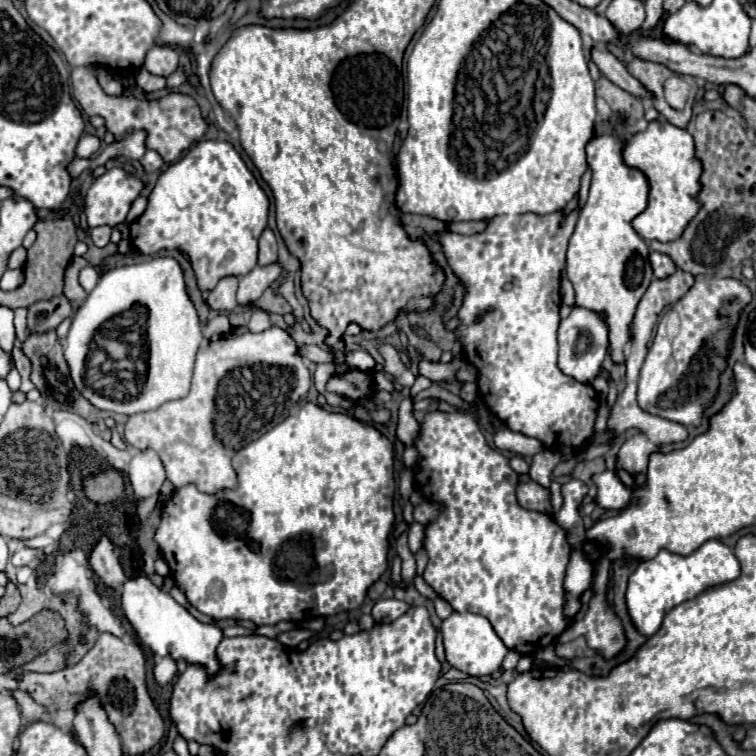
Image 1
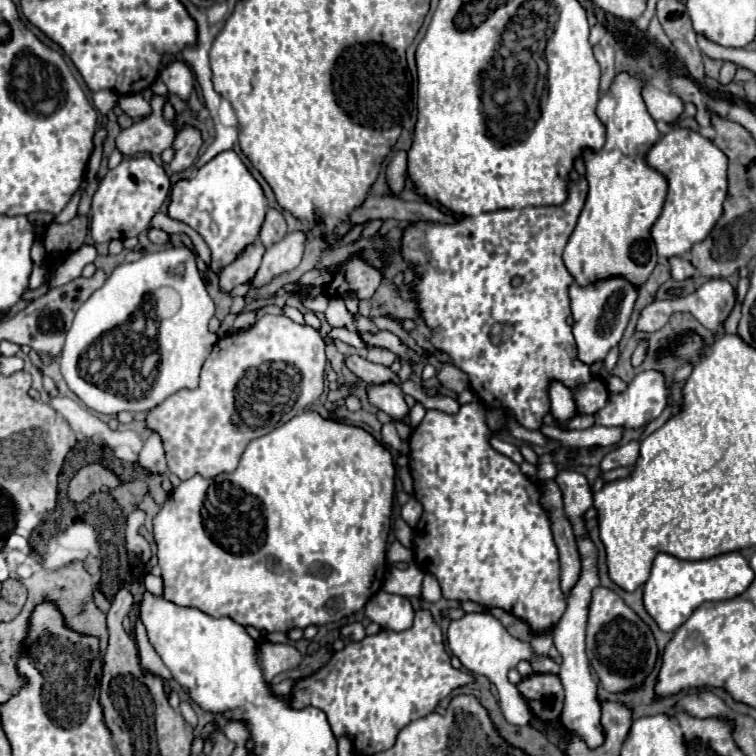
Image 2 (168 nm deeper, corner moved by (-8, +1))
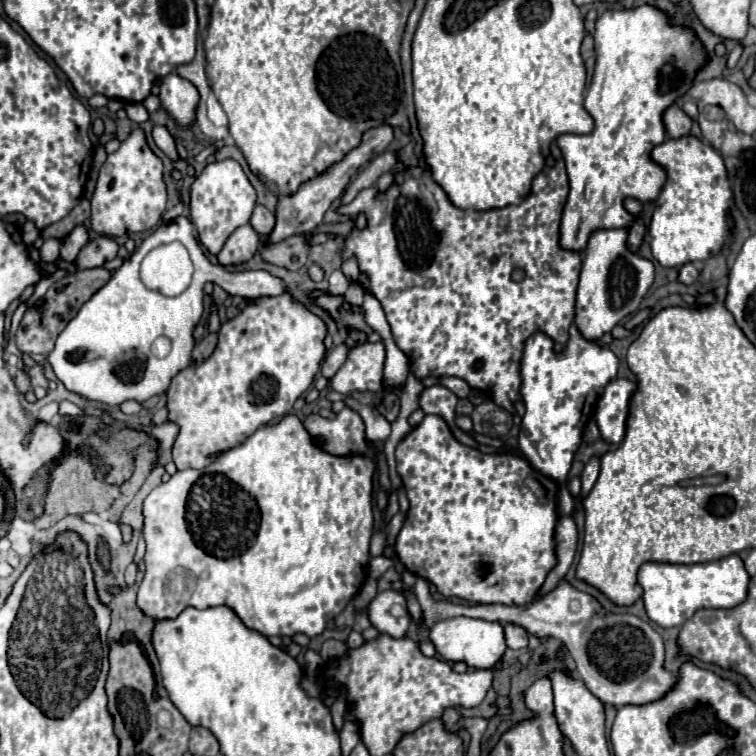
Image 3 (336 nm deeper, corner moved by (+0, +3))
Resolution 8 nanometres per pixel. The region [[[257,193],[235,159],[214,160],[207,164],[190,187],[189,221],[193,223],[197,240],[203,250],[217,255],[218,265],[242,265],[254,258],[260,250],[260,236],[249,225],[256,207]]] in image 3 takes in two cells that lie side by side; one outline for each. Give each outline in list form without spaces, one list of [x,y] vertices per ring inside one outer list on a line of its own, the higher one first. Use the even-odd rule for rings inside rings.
[[[235,159],[214,160],[207,164],[190,187],[189,221],[193,223],[197,240],[203,250],[217,255],[237,227],[249,224],[256,207],[257,193]]]
[[[249,224],[237,227],[217,253],[218,265],[242,265],[254,258],[260,250],[260,236]]]

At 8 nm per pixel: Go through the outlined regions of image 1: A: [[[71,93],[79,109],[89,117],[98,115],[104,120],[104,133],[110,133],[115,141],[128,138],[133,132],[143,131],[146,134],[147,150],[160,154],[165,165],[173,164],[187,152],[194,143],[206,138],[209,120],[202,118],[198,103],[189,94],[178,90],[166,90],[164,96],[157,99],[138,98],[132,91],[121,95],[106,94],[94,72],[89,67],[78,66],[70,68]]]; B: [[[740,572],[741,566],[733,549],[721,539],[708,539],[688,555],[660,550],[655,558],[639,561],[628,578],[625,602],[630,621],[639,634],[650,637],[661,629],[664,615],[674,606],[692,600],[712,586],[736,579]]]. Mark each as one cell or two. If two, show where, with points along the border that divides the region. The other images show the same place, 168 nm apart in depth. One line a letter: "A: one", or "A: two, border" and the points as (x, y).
A: one
B: one

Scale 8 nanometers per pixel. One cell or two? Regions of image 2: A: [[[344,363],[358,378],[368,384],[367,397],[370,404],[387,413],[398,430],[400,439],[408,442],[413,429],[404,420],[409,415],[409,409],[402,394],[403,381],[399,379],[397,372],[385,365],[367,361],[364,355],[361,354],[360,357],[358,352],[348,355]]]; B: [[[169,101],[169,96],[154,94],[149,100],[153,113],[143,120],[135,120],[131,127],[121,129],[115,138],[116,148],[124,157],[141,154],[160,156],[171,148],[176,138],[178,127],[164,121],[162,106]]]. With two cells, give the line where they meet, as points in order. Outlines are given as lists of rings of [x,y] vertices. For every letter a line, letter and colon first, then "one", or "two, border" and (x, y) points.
A: two, border (368, 386), (370, 384), (383, 383), (394, 383), (400, 386)
B: one

